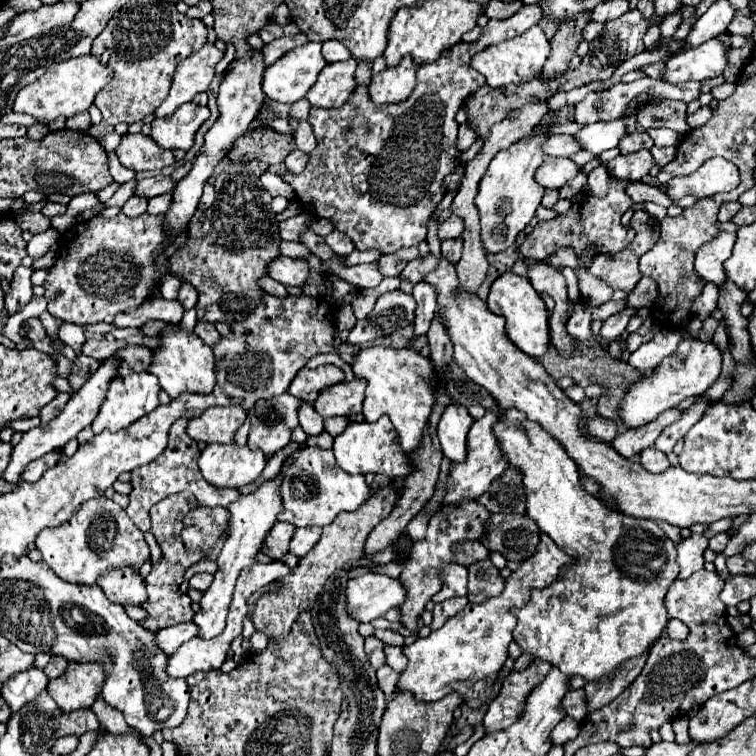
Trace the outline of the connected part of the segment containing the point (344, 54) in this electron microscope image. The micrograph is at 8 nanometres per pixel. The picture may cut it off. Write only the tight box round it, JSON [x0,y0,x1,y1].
[322,41,350,63]

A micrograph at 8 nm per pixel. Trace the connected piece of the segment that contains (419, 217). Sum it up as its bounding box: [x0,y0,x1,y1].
[282,5,540,253]

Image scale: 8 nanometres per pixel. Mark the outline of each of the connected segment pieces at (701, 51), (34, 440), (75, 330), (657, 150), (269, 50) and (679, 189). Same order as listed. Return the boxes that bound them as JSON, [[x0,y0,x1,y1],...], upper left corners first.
[[664,39,732,83],[2,355,120,483],[58,321,86,355],[650,145,676,165],[262,33,308,67],[666,157,740,199]]

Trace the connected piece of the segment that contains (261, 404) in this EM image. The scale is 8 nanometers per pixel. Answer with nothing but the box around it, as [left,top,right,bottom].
[248,393,300,455]

